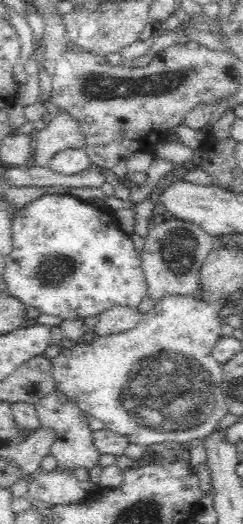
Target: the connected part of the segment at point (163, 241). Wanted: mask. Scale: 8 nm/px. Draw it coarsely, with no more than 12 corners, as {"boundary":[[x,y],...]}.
{"boundary":[[178,218],[151,226],[147,297],[195,297],[214,239]]}

